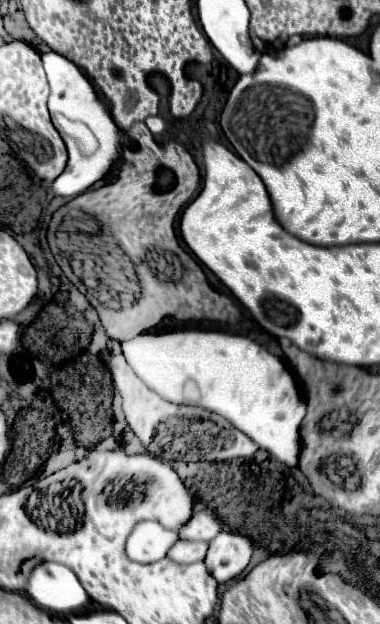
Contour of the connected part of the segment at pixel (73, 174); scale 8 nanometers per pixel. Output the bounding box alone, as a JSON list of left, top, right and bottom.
[42,51,122,197]

